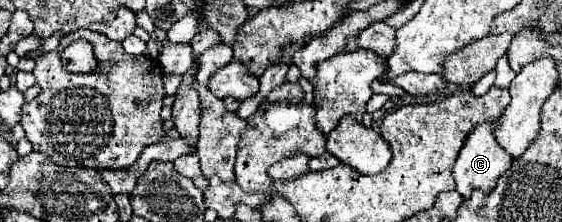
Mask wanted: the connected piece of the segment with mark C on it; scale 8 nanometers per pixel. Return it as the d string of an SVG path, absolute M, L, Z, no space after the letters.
M498 118L488 120L478 124L470 136L464 142L464 148L460 150L460 156L454 164L454 180L456 180L456 190L462 194L462 198L470 198L474 188L482 188L484 192L490 192L494 188L494 182L512 166L514 156L510 156L508 152L502 150L502 146L498 144L496 136L494 136L494 128L498 128Z

